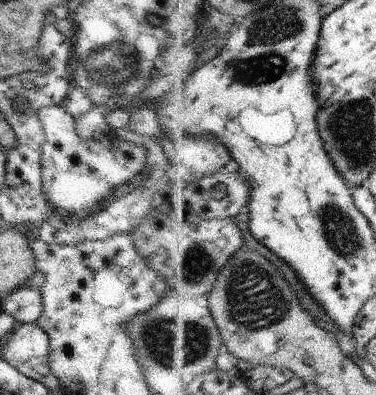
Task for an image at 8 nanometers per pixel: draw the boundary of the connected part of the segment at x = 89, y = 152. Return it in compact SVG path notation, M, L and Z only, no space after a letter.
M64 104L60 106L44 105L40 107L40 113L37 116L42 123L44 135L46 135L44 145L42 145L42 159L40 159L42 195L48 201L52 215L62 219L64 223L80 223L80 221L100 213L104 209L102 203L108 206L114 201L112 194L118 187L129 186L130 181L136 179L147 167L146 160L148 157L145 146L119 139L112 131L100 138L82 139L75 131L76 119L66 111Z

